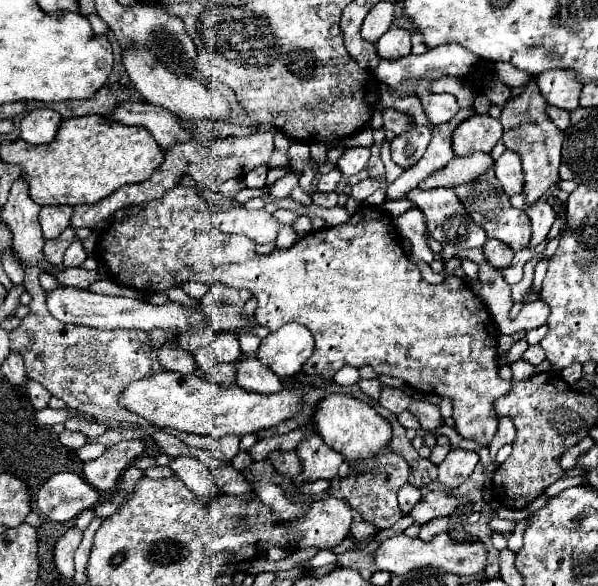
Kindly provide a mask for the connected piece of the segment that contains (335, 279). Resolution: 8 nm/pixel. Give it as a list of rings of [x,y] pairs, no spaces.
[[[177,187],[167,191],[163,199],[143,205],[143,213],[113,223],[103,231],[97,251],[103,255],[119,285],[135,287],[143,293],[181,287],[187,281],[203,281],[207,285],[225,283],[229,287],[249,289],[253,295],[257,293],[255,319],[263,327],[275,331],[285,323],[301,323],[313,333],[315,351],[303,369],[307,375],[331,379],[333,373],[345,365],[355,369],[369,365],[377,375],[401,379],[419,393],[435,393],[451,399],[457,433],[482,447],[489,446],[499,423],[493,405],[511,391],[511,381],[499,377],[495,323],[483,313],[483,301],[463,279],[449,275],[443,283],[431,285],[421,277],[417,265],[403,253],[401,237],[385,209],[363,205],[343,225],[307,233],[289,249],[273,249],[267,255],[259,255],[251,239],[227,235],[213,227],[209,207],[193,187]]]

